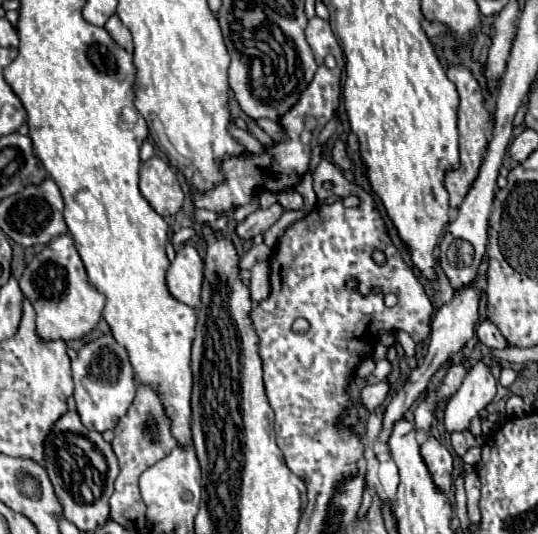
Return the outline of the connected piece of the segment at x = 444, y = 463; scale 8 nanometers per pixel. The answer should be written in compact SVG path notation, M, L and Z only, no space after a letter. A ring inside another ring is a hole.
M427 437L427 441L421 445L421 455L433 475L435 485L449 493L453 479L451 479L451 471L453 471L453 457L451 453L435 439L435 437Z

